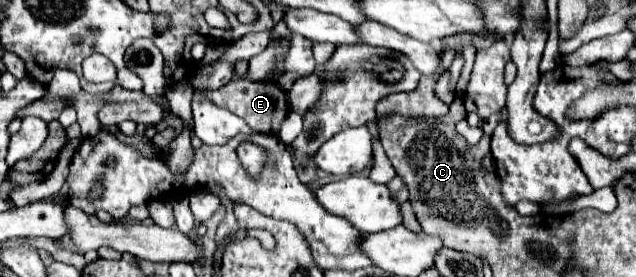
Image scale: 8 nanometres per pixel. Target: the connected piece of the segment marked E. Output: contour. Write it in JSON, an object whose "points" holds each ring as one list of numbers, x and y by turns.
{"points":[[231,80,227,86,213,90,213,92,203,92,203,96,211,98,219,108,225,108,233,112,235,116,243,118,251,128,263,132,263,134,277,134,287,112,287,94,273,82,253,82,253,80]]}

